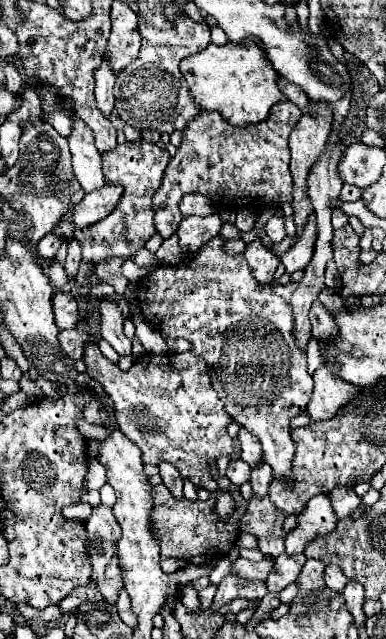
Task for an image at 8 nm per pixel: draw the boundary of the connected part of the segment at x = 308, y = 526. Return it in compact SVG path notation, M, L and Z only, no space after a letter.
M315 495L307 507L301 511L297 519L297 527L291 529L285 537L285 553L287 555L297 555L303 553L307 543L311 543L317 537L327 537L335 525L337 525L337 515L331 507L331 501L327 495Z

